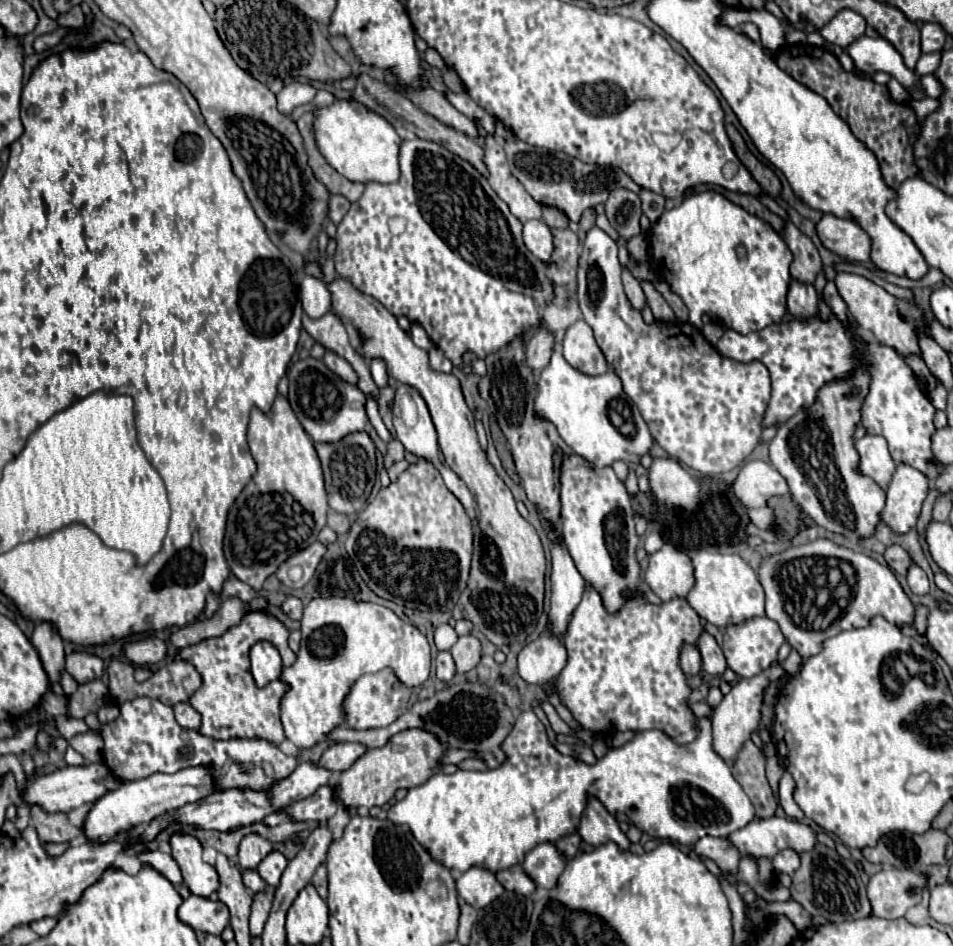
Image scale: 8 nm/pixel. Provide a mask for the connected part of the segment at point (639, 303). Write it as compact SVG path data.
M622 268L622 282L624 282L624 290L626 290L626 296L632 302L632 306L642 310L646 304L646 298L644 298L644 292L640 288L640 282L632 276L632 272L628 268Z

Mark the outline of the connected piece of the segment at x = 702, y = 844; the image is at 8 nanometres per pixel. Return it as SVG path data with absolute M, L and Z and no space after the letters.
M704 836L702 840L698 840L694 844L694 850L696 850L696 854L714 860L720 866L722 872L728 872L728 874L736 874L738 872L740 854L728 838Z

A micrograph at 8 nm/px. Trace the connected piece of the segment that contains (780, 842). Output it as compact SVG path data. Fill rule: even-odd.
M778 816L752 820L746 824L746 828L732 832L728 838L740 850L740 854L752 854L754 858L772 858L784 848L792 848L802 854L810 852L816 844L816 832L808 824Z

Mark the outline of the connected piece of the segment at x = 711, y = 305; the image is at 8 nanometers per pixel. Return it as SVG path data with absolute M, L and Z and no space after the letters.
M706 190L688 196L680 206L666 210L660 220L652 224L650 242L654 260L670 272L670 276L666 274L664 278L688 306L692 324L700 324L702 314L708 314L712 318L720 318L722 324L730 330L750 334L770 324L778 324L784 318L786 294L792 280L788 268L794 260L790 248L768 222L748 214L742 206L730 202L720 192Z

